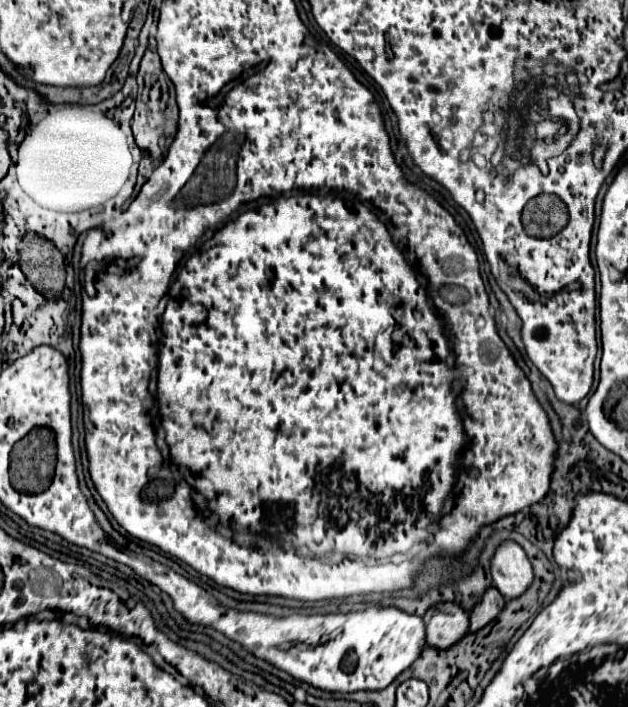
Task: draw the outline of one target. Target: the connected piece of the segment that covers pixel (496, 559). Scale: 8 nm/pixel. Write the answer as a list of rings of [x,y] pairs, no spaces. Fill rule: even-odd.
[[[506,539],[496,547],[490,559],[490,573],[496,589],[508,599],[522,595],[534,577],[524,549],[512,539]]]

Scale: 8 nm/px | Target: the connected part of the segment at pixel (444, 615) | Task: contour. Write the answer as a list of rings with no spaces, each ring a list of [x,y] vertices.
[[[436,603],[424,613],[426,643],[436,649],[448,649],[468,631],[468,613],[456,603]]]

